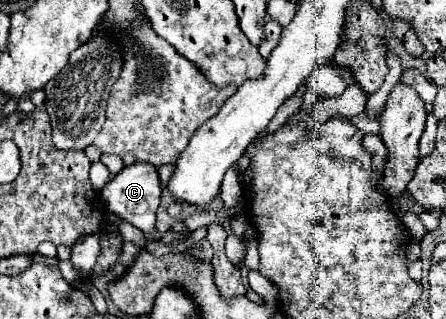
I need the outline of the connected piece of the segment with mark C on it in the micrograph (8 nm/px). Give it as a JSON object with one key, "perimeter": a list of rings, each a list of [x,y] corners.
{"perimeter":[[[135,163],[129,167],[123,167],[119,175],[115,175],[105,189],[101,191],[101,199],[105,201],[107,209],[121,219],[133,223],[139,227],[143,233],[153,233],[155,229],[155,211],[161,203],[161,179],[157,173],[157,167],[151,163]]]}

